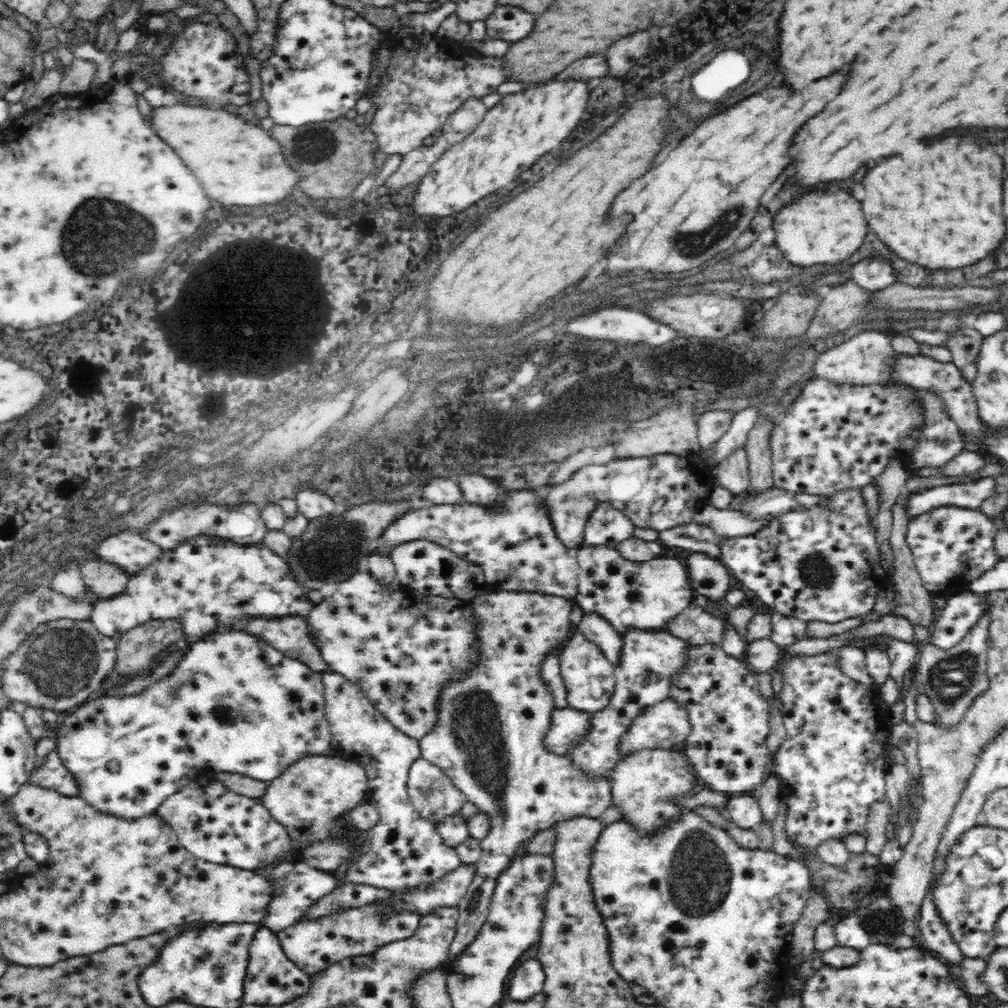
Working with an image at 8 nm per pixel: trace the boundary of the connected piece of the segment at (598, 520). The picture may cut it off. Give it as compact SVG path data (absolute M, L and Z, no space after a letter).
M606 502L597 505L588 519L582 545L584 547L608 547L616 549L623 540L634 537L637 524L621 510Z

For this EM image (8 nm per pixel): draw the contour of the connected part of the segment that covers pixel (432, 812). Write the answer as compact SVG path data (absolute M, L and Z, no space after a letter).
M424 757L411 766L408 792L418 814L433 824L458 815L467 801L442 769Z

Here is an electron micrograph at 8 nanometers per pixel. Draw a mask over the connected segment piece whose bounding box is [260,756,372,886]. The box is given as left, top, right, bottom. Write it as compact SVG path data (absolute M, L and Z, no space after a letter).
M345 756L301 758L274 781L270 781L260 799L270 816L286 829L290 848L299 854L316 843L340 844L340 848L344 849L344 854L340 854L340 862L333 870L325 872L334 877L336 886L351 882L350 870L366 856L372 844L371 827L359 826L349 820L349 814L354 809L370 800L368 775L361 764Z

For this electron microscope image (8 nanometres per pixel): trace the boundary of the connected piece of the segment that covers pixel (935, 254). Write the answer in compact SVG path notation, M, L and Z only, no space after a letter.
M950 136L942 142L934 142L932 146L928 146L926 156L914 162L914 166L910 166L908 170L898 170L896 166L878 170L874 168L864 178L862 182L866 188L866 200L862 202L864 216L870 228L878 234L878 238L902 260L924 266L928 270L954 270L984 260L992 250L996 250L1006 240L1006 224L1002 214L1002 170L1004 170L1002 158L994 152L992 144L984 142L966 144L966 142L980 142L980 138Z

